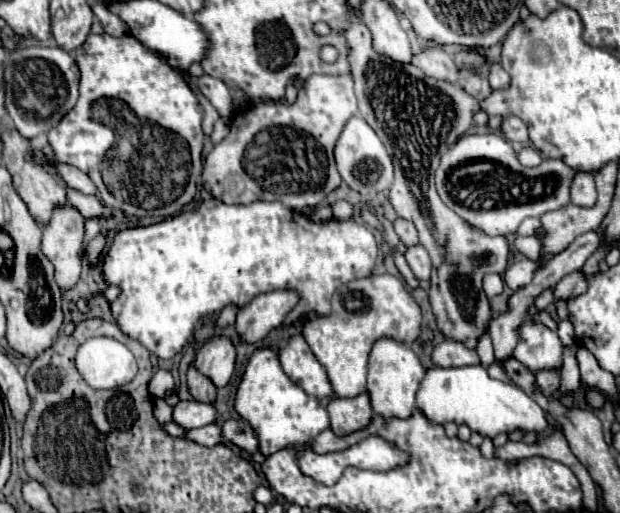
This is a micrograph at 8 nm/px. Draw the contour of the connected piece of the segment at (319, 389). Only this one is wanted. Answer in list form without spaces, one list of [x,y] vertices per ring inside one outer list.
[[[294,335],[292,341],[280,351],[280,365],[284,373],[312,397],[332,397],[334,389],[326,375],[326,369],[318,363],[302,335]]]

